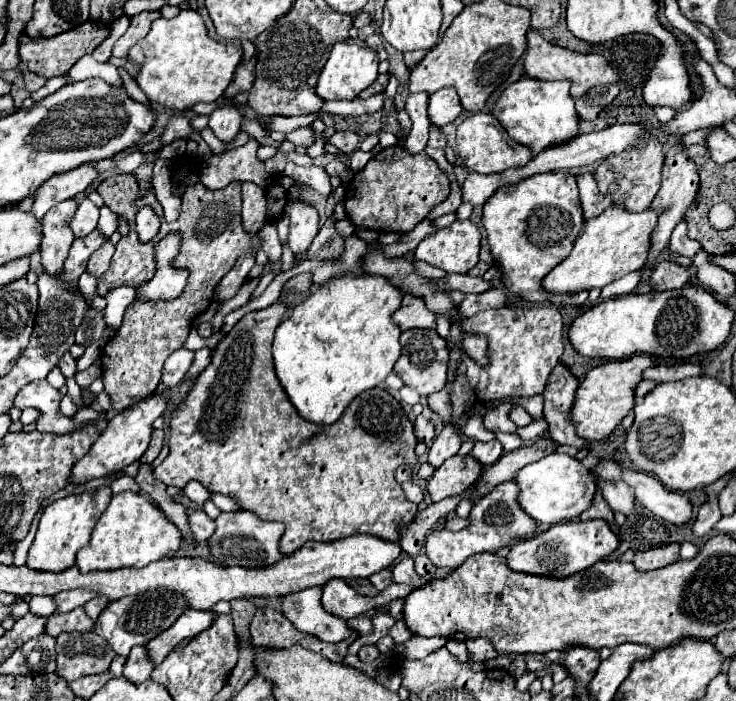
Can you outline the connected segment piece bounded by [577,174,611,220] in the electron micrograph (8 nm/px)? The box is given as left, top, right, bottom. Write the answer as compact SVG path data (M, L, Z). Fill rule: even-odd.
M593 174L577 176L577 184L579 184L579 198L581 198L581 208L583 208L583 218L585 220L597 218L599 212L603 212L605 208L611 206L611 200L601 196Z

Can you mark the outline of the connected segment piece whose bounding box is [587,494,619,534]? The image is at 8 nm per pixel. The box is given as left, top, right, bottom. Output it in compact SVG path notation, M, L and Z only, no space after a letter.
M599 494L599 496L595 496L595 504L589 508L589 520L591 518L603 518L603 520L607 520L607 522L611 522L611 528L613 528L613 532L615 534L619 534L619 528L613 524L613 512L611 512L611 508L607 506L607 502L603 500L603 496Z

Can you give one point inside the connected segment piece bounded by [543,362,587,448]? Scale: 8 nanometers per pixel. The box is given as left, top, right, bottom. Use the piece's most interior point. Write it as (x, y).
(560, 390)

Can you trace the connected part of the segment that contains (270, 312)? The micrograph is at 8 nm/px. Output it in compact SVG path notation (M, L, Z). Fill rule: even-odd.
M275 302L265 310L257 310L257 312L249 312L245 314L235 328L219 342L219 346L213 352L213 360L211 364L199 374L193 390L189 392L189 396L185 398L185 402L175 410L175 418L169 422L169 456L155 468L155 478L161 480L167 486L177 486L183 488L189 480L197 480L201 482L209 492L221 492L229 498L233 498L243 510L249 510L253 514L257 514L261 520L273 520L273 522L283 522L285 524L285 532L279 540L279 552L290 554L303 546L303 542L307 540L317 540L317 542L331 542L331 540L339 540L345 536L351 536L355 532L367 532L371 536L377 536L381 540L389 540L389 542L399 542L401 540L401 530L407 528L411 524L411 520L417 516L417 504L409 502L403 486L395 480L395 470L401 464L407 464L411 468L417 466L419 458L415 454L415 446L417 446L417 438L413 434L413 424L409 422L405 410L401 408L401 404L397 400L393 400L393 396L381 388L375 386L367 392L361 392L343 412L343 418L339 418L335 424L329 426L321 426L321 424L313 424L305 418L301 418L295 410L295 406L289 402L283 386L277 380L277 374L273 370L273 358L271 358L271 342L273 342L273 334L277 330L277 326L281 324L283 316L285 316L285 304Z

